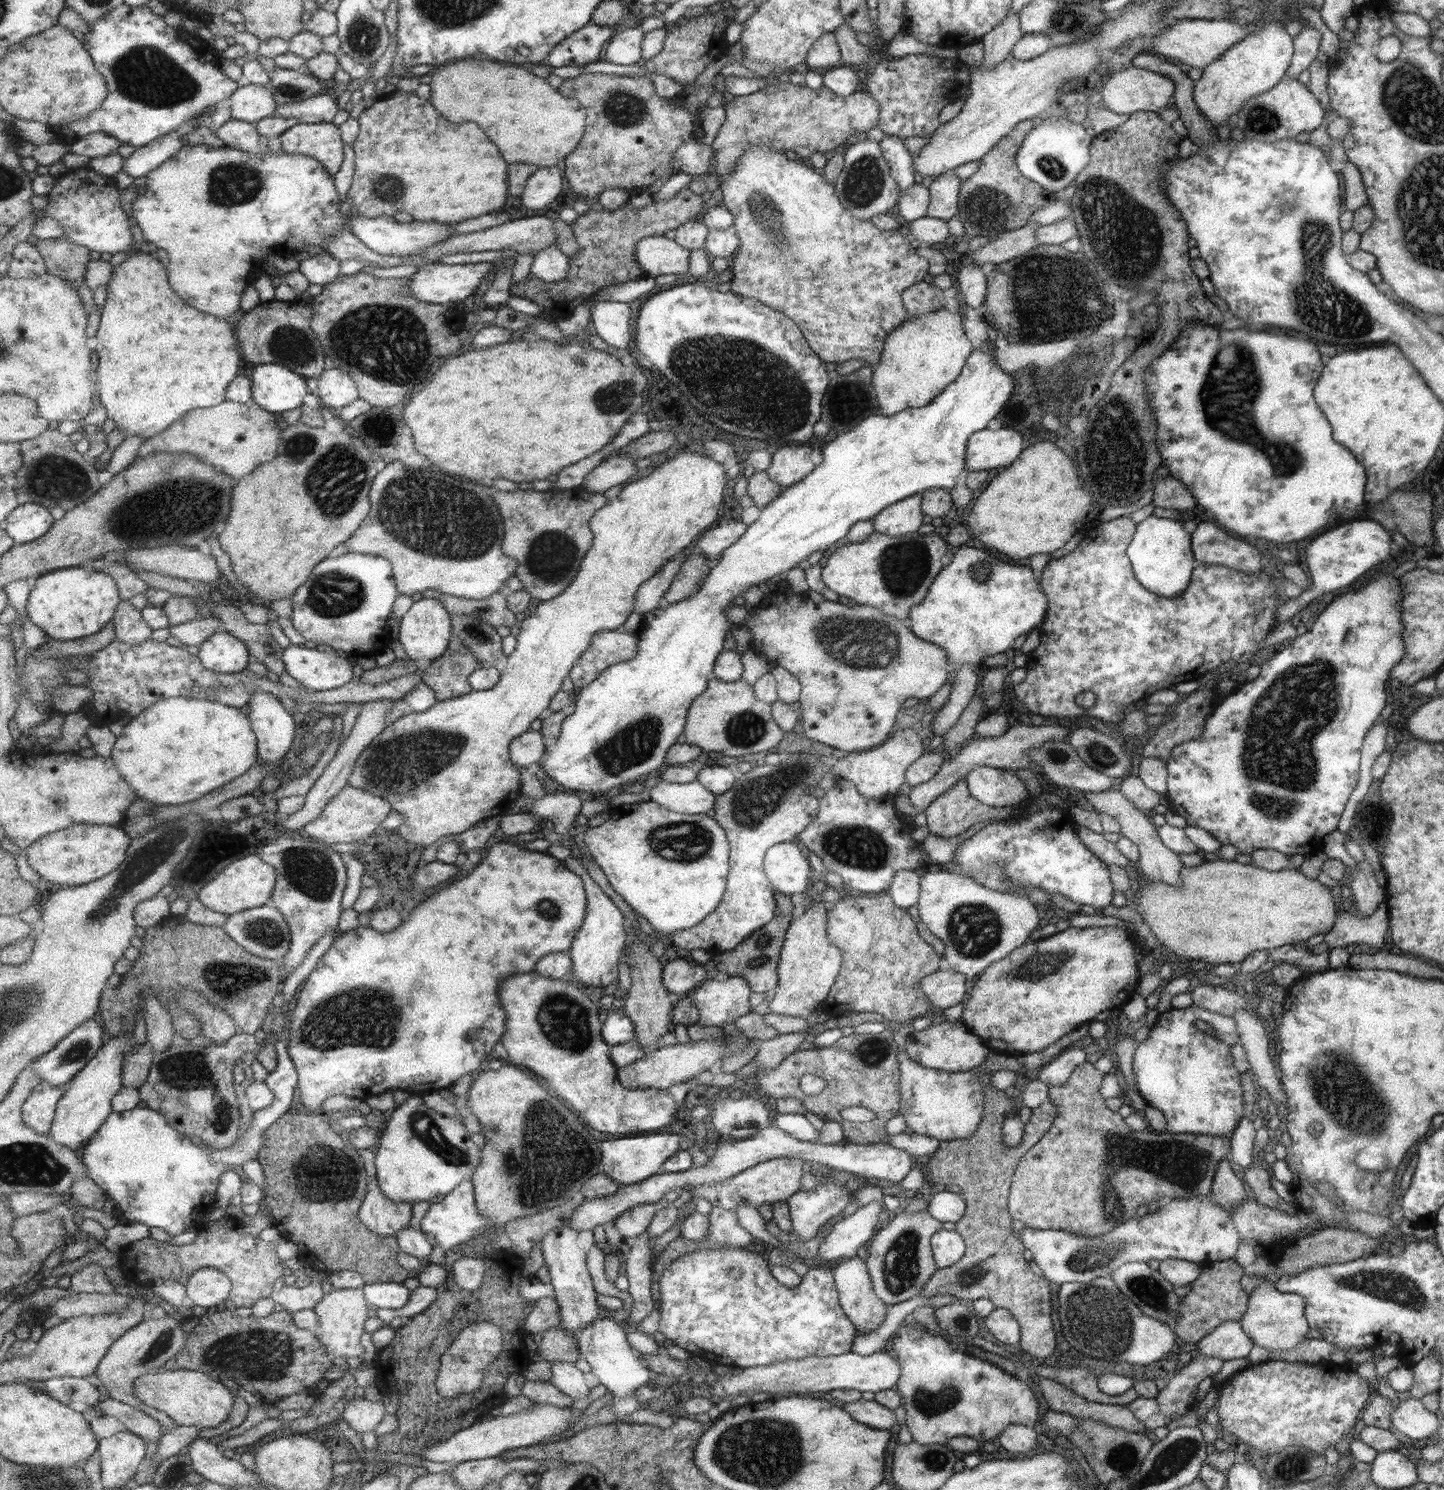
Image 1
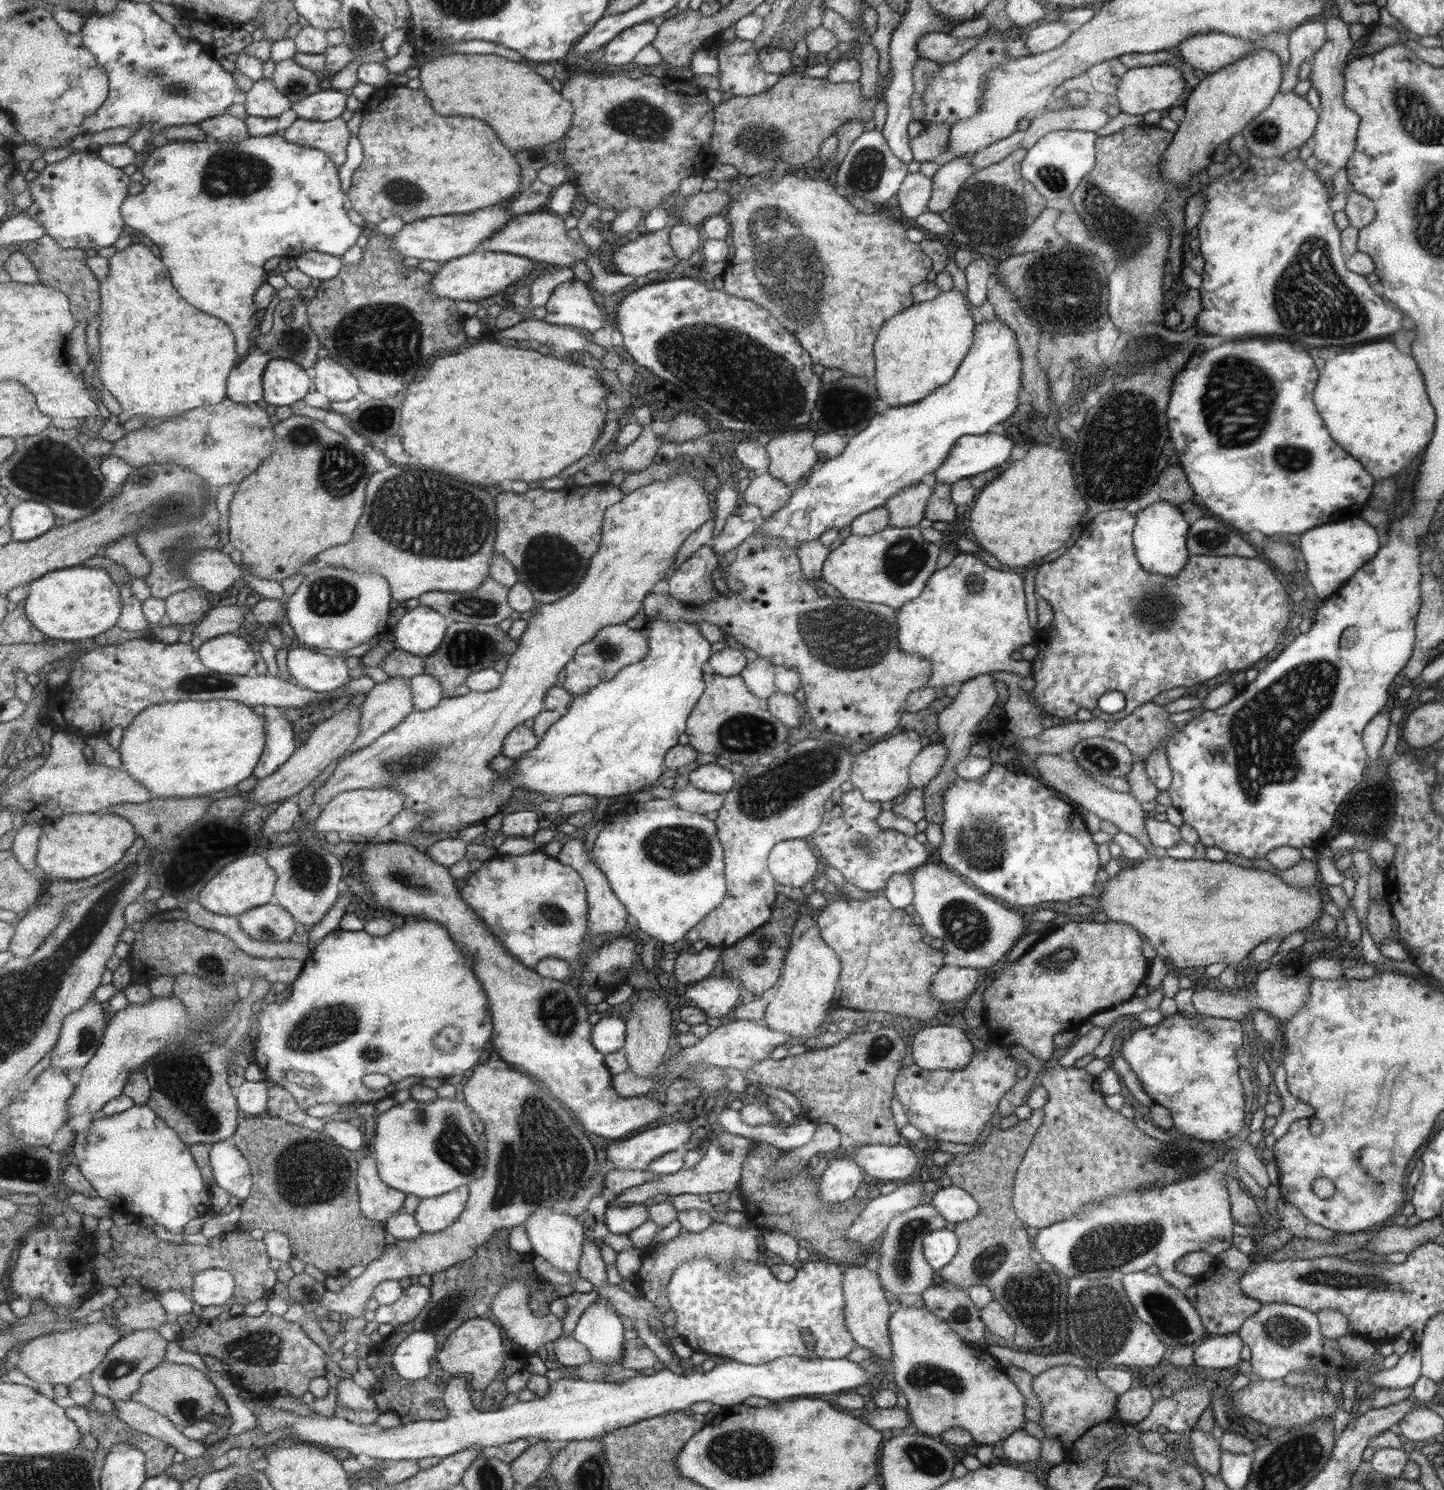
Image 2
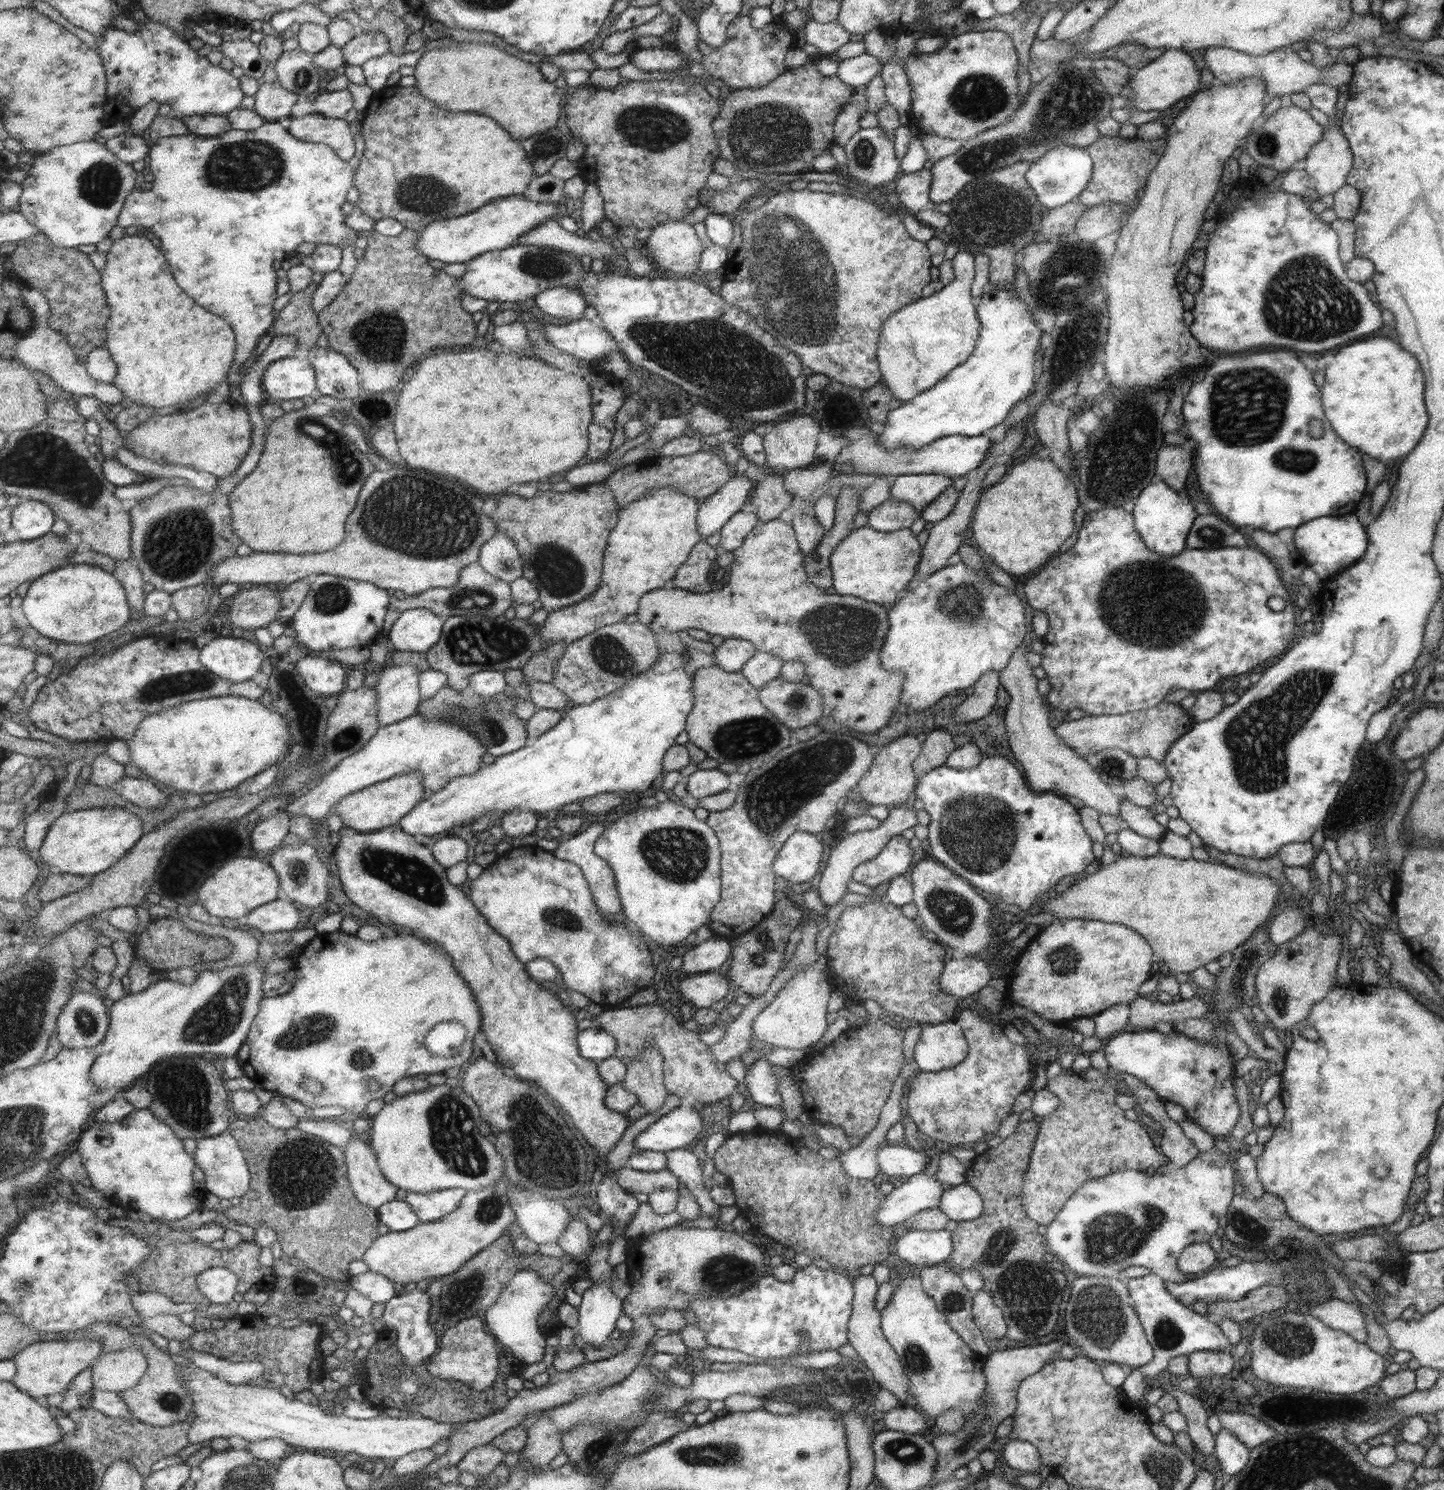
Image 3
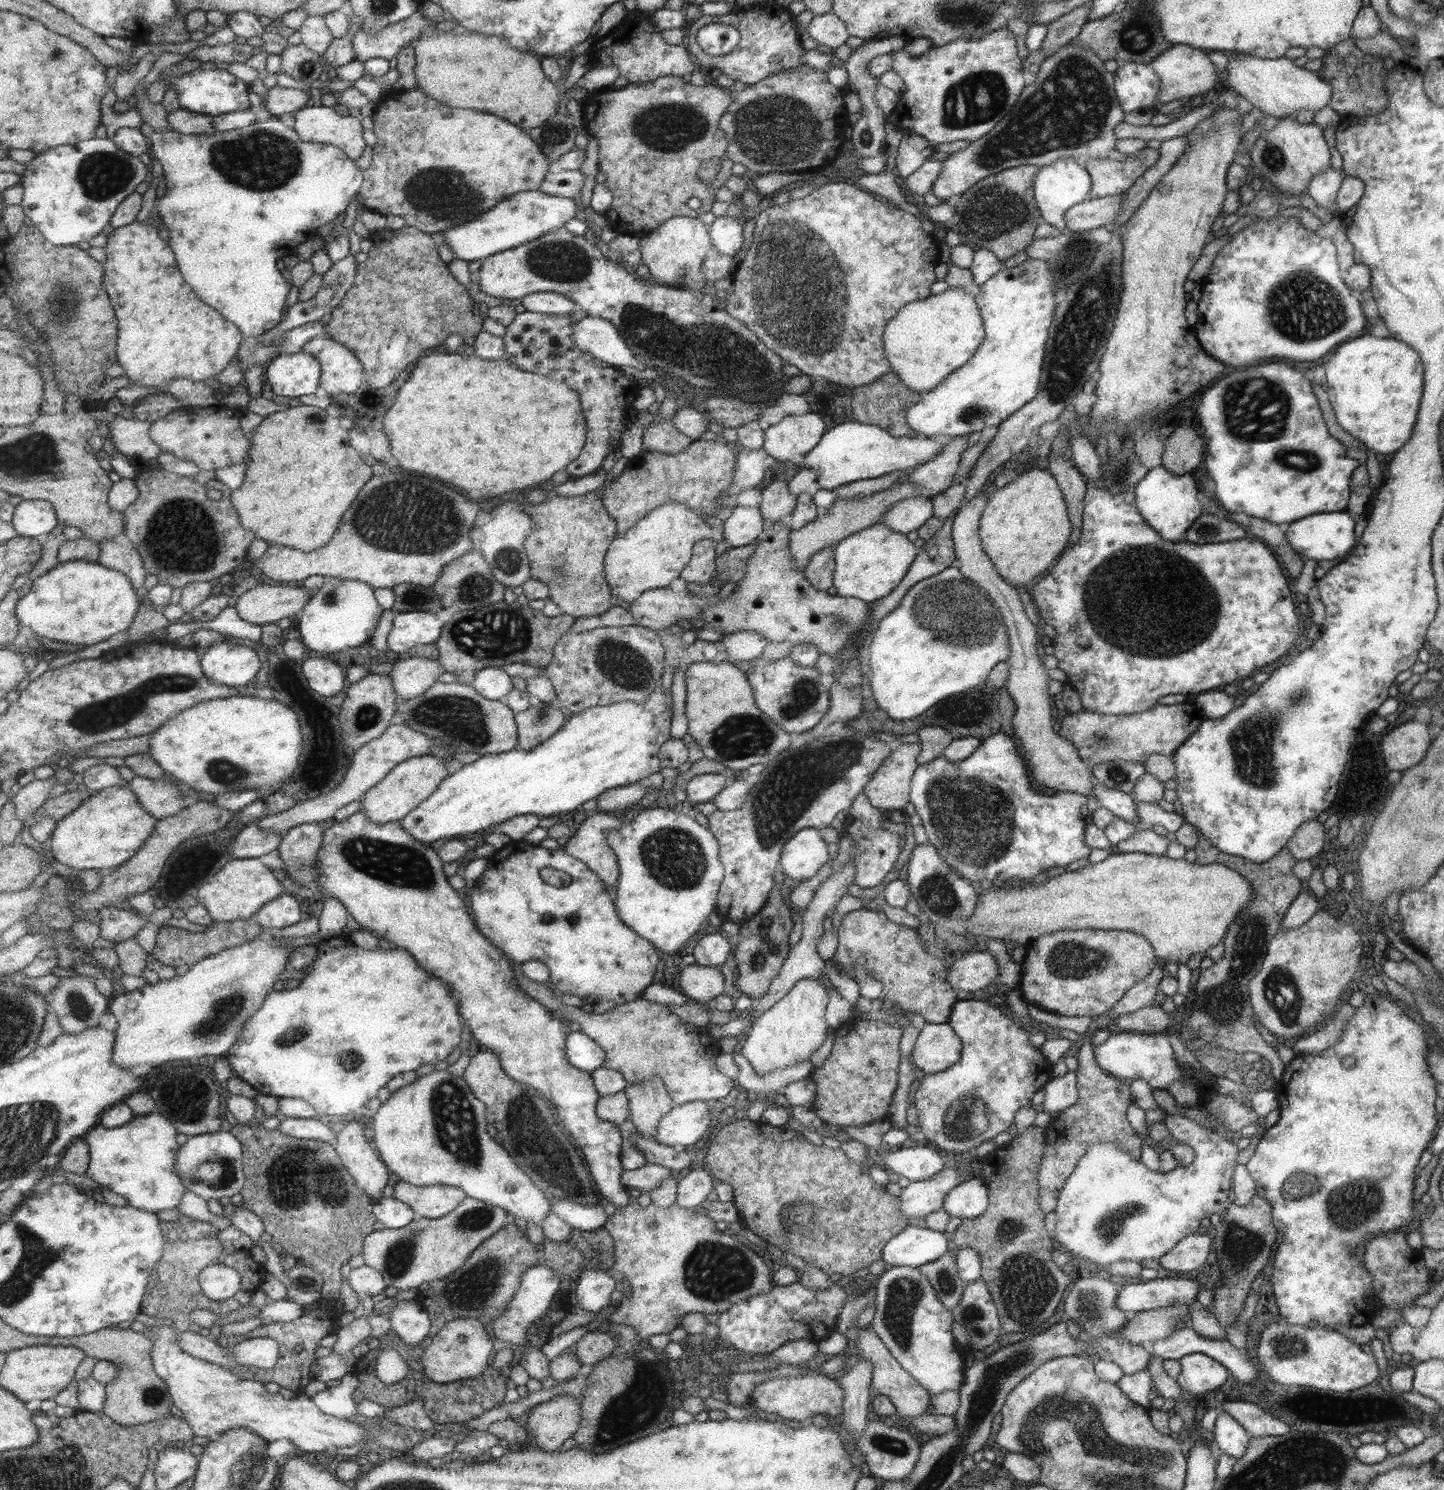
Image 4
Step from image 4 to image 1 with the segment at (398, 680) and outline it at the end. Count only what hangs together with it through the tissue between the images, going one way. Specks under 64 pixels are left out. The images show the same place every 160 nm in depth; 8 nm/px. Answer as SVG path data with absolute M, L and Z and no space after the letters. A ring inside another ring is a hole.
M381 699L362 705L362 709L349 736L341 743L341 747L338 749L335 757L329 762L322 775L316 780L305 796L305 806L299 812L293 814L293 816L282 819L282 825L287 832L303 833L305 827L311 824L311 822L315 822L323 814L323 811L333 798L349 784L349 779L358 764L358 758L371 746L371 743L377 736L388 727L387 719L393 707L393 699Z

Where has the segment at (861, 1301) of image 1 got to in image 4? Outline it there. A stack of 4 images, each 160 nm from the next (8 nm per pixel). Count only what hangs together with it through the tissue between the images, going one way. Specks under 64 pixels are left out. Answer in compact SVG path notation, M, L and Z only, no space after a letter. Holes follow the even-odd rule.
M869 1326L859 1328L859 1337L857 1337L852 1344L857 1348L859 1356L872 1364L871 1388L877 1390L877 1394L886 1396L889 1402L895 1407L895 1414L899 1416L915 1418L920 1414L925 1414L929 1404L929 1393L926 1391L926 1388L923 1388L922 1385L890 1355L889 1349L882 1343L882 1340L879 1340L879 1337L872 1330L865 1331L865 1329L868 1328Z

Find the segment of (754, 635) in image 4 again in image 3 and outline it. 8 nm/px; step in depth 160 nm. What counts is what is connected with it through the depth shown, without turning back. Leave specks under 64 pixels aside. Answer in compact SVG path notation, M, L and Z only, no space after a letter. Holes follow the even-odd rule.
M726 638L714 648L713 662L723 672L739 672L756 651L748 640Z

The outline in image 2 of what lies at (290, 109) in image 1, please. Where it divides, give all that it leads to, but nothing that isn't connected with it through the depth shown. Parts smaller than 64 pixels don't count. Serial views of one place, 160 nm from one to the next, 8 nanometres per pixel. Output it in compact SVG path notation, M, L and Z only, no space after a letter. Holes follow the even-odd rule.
M326 85L322 92L295 103L293 110L299 119L331 121L341 118L347 110L348 95L348 92L335 91Z

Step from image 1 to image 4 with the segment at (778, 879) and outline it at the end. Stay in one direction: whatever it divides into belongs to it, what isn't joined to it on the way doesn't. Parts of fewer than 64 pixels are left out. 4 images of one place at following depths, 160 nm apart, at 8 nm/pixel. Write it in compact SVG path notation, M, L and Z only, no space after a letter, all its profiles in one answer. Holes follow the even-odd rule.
M802 828L782 846L779 864L787 882L795 884L813 878L827 862L827 846L821 840L819 831Z

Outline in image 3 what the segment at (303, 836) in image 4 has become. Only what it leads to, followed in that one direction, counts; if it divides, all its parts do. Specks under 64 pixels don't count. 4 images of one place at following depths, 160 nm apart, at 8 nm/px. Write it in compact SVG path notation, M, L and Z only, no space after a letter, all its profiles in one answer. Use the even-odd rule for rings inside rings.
M292 843L285 845L285 848L281 847L279 852L275 850L275 856L273 856L273 862L271 866L277 872L279 872L279 878L283 880L283 897L290 900L290 902L298 902L303 906L312 908L324 907L323 904L329 904L329 888L331 887L331 874L327 863L321 862L317 849L315 849L309 843L303 843L300 845Z

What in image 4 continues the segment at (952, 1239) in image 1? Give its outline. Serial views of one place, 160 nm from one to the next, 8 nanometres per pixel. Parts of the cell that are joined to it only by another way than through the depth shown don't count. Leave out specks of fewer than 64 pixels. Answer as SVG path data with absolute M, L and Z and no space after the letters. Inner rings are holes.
M907 1225L882 1248L882 1260L887 1267L921 1267L937 1260L947 1248L947 1233L927 1227Z

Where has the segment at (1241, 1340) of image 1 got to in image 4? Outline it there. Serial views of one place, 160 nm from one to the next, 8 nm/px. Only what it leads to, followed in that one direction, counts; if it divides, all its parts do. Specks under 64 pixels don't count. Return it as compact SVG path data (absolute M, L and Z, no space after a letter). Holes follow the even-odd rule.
M1203 1353L1182 1356L1178 1363L1180 1371L1175 1382L1181 1390L1181 1394L1185 1392L1205 1394L1209 1390L1219 1388L1227 1378L1227 1369Z

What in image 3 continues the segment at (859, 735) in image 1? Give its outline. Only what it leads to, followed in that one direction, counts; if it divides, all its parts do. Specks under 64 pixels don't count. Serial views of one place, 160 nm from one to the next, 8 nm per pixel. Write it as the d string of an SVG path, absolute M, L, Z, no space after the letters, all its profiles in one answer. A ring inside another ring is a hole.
M786 517L760 522L732 553L735 559L729 566L729 581L720 590L695 594L677 588L660 588L643 596L636 613L637 620L657 635L695 628L709 635L717 634L723 639L748 640L757 651L778 656L782 662L801 662L805 668L804 678L818 690L822 698L823 715L859 733L872 734L891 722L893 710L899 704L900 686L905 675L899 671L883 670L882 662L878 659L890 626L886 610L881 605L853 596L833 593L833 598L827 598L827 594L817 590L811 580L807 582L805 566L802 565L804 556Z

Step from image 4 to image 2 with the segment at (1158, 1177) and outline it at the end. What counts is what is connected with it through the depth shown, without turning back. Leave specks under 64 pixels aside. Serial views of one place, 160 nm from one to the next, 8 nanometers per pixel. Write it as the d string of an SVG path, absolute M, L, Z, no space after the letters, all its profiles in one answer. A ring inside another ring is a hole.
M1211 1165L1187 1178L1171 1181L1169 1184L1119 1191L1104 1201L1085 1205L1067 1220L1038 1229L1033 1239L1035 1239L1035 1250L1040 1256L1041 1264L1049 1270L1053 1266L1057 1274L1061 1272L1069 1278L1086 1279L1118 1278L1130 1272L1144 1271L1147 1266L1153 1264L1159 1270L1158 1275L1183 1294L1186 1288L1196 1283L1196 1280L1174 1269L1177 1260L1188 1252L1197 1251L1216 1257L1222 1250L1233 1247L1231 1244L1232 1218L1229 1218L1230 1192L1224 1176L1226 1176L1224 1172L1215 1170Z

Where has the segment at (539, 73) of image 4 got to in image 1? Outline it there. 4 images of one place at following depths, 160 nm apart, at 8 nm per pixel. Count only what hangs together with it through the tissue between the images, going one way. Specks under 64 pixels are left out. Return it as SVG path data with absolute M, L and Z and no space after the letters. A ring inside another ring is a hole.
M471 57L446 64L440 68L432 69L429 73L432 77L432 81L429 84L431 88L429 100L434 104L436 110L439 110L445 118L449 118L449 120L453 120L453 122L457 122L457 124L461 124L461 122L477 122L477 124L481 124L481 128L491 136L491 140L495 140L495 144L499 144L499 148L503 148L503 156L507 156L507 162L511 162L511 164L521 162L541 168L557 165L561 161L565 162L566 156L577 148L579 141L583 138L585 130L587 130L588 117L586 107L583 108L583 106L581 106L582 101L579 99L565 98L565 96L563 96L559 90L553 88L545 78L539 78L539 76L535 76L533 72L523 70L523 68L519 68L517 65L511 66L511 64L507 64L507 66L505 66L505 64L506 63L501 61L493 62L493 60L491 60L491 62L489 62L489 59L484 57Z

